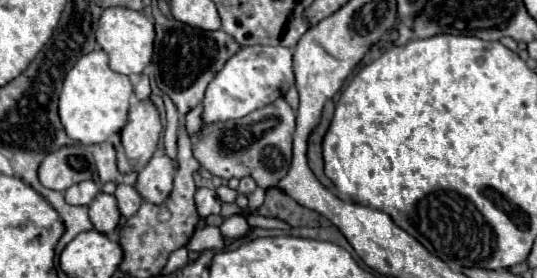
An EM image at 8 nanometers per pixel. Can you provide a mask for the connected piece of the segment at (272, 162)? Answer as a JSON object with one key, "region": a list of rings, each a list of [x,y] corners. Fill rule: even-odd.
{"region":[[[278,97],[268,107],[262,107],[242,119],[234,121],[218,121],[218,123],[204,123],[202,121],[202,105],[194,107],[186,115],[186,129],[192,139],[192,151],[198,163],[208,169],[214,177],[220,179],[242,179],[252,177],[258,187],[270,189],[288,173],[292,161],[292,133],[296,125],[294,109]]]}

